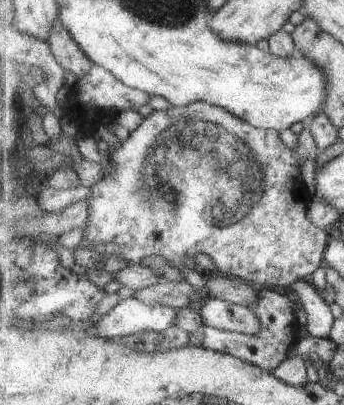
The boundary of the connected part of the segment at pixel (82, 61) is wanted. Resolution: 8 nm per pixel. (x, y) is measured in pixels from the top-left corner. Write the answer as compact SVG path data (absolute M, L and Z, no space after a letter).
M58 17L55 20L54 28L50 31L48 41L58 64L75 74L76 77L80 77L92 68L93 62L71 36L72 33Z

